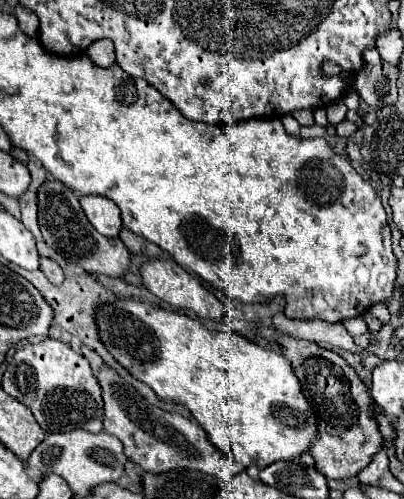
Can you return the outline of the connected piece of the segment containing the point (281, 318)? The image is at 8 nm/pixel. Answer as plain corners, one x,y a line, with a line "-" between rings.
277,313
275,317
271,317
271,325
281,333
287,333
299,339
307,339
315,343
331,343
341,349
359,351
362,360
367,357
367,351
361,351
355,347
351,335
341,323
327,323
323,319
291,319
285,313

